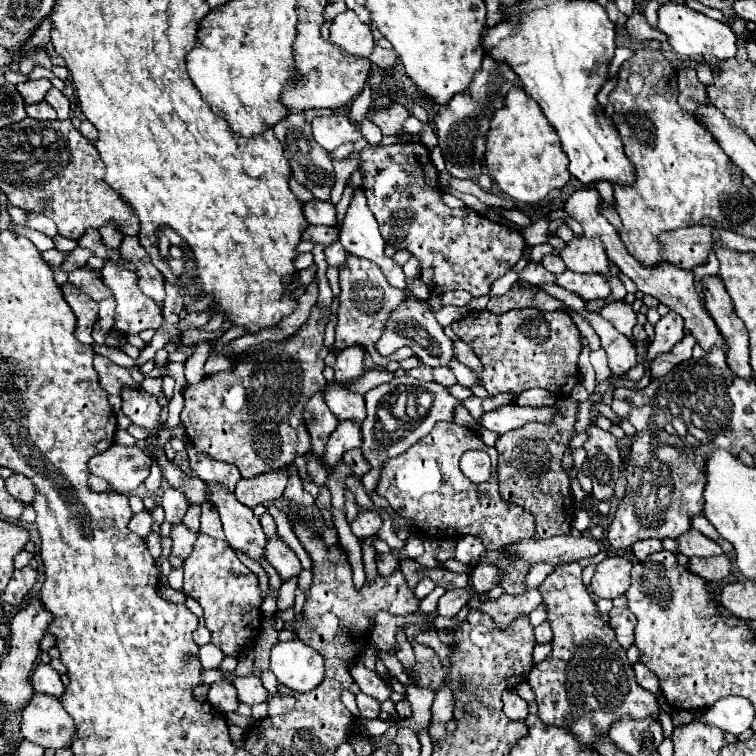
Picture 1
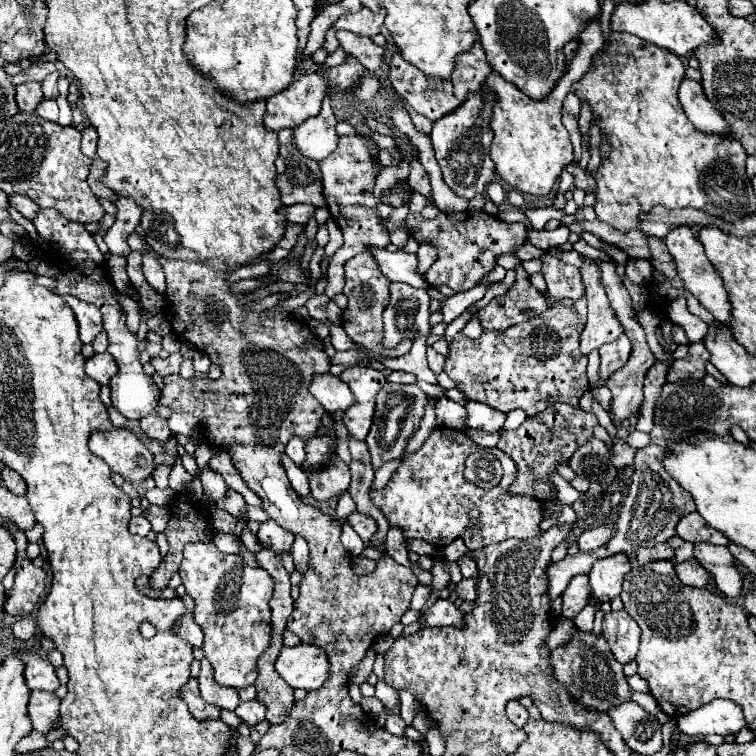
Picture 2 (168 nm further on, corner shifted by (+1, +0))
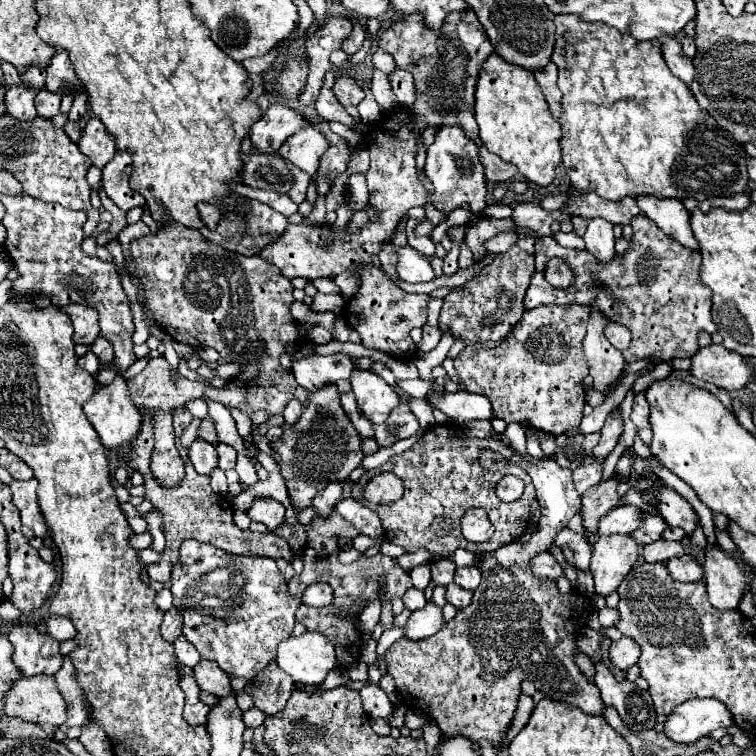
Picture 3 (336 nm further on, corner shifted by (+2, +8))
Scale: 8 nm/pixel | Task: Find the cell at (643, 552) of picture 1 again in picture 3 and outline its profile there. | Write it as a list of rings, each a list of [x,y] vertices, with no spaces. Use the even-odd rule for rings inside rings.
[[[657,540],[643,548],[645,562],[667,562],[669,558],[681,554],[683,554],[681,542],[669,542],[669,540]]]

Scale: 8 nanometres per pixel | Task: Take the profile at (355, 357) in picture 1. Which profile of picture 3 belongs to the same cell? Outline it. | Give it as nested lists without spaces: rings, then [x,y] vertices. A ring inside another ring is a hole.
[[[353,370],[351,386],[363,414],[373,422],[381,424],[387,420],[389,412],[397,408],[399,398],[385,380],[369,370]]]

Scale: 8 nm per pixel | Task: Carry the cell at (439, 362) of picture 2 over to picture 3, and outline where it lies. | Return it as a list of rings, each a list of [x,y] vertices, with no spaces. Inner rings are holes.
[[[425,324],[425,326],[423,326],[423,340],[417,344],[417,348],[419,348],[421,352],[429,352],[429,350],[433,350],[433,348],[439,344],[439,340],[441,340],[439,328]]]

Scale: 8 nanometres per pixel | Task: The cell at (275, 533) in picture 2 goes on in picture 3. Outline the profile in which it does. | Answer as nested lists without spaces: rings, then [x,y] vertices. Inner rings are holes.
[[[257,498],[249,508],[249,516],[255,522],[263,522],[269,530],[275,530],[285,522],[285,506],[273,498]]]

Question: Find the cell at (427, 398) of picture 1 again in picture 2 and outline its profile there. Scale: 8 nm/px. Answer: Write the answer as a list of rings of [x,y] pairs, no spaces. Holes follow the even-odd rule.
[[[386,382],[382,386],[382,392],[378,392],[378,396],[376,396],[376,410],[374,410],[372,428],[366,438],[374,470],[378,470],[382,464],[396,460],[404,454],[404,450],[408,446],[408,438],[418,430],[426,406],[428,406],[428,396],[416,384]]]

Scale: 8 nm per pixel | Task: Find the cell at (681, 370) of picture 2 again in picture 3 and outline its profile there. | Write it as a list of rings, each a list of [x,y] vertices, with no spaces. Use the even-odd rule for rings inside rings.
[[[723,344],[701,348],[693,358],[691,374],[699,380],[711,382],[723,390],[741,390],[755,378],[753,366],[737,352],[727,350]]]

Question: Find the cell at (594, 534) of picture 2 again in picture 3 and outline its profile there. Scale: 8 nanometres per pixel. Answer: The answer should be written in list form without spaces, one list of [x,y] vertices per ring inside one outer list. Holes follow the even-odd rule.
[[[617,506],[613,508],[601,522],[599,522],[599,534],[631,534],[637,528],[645,524],[645,514],[637,506]]]

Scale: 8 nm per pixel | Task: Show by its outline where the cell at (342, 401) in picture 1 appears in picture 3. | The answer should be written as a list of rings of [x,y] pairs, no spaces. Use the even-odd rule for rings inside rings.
[[[331,354],[331,356],[305,356],[293,360],[291,372],[305,390],[313,392],[323,388],[329,382],[337,382],[341,378],[349,378],[353,370],[353,362],[345,354]]]

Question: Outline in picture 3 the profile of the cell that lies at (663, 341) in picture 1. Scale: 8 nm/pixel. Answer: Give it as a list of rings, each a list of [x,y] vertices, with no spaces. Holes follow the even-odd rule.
[[[637,394],[635,402],[633,402],[633,412],[631,412],[631,420],[633,424],[641,430],[641,428],[649,428],[649,404],[645,400],[645,394]]]

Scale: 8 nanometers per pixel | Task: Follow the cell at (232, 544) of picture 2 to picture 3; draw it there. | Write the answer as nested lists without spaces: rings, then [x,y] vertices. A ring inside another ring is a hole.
[[[271,662],[265,670],[261,670],[253,680],[247,682],[245,692],[251,694],[255,706],[261,712],[271,716],[285,708],[293,692],[293,678],[281,672],[277,662]]]

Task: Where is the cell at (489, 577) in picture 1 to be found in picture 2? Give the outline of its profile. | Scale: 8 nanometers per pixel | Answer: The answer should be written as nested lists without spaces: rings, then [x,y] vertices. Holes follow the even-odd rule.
[[[464,578],[456,584],[456,592],[462,600],[474,600],[478,588],[478,578]]]

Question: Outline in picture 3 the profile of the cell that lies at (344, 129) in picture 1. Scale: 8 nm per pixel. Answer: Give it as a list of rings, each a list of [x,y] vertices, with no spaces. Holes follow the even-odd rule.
[[[305,128],[305,130],[297,132],[295,136],[291,136],[281,146],[279,156],[313,176],[317,172],[319,160],[327,148],[329,148],[329,142],[323,134],[319,134],[315,128]]]

